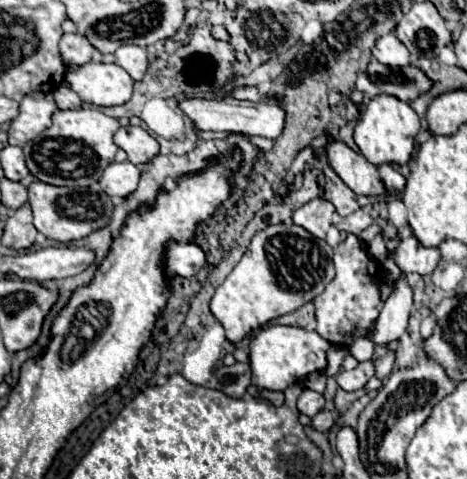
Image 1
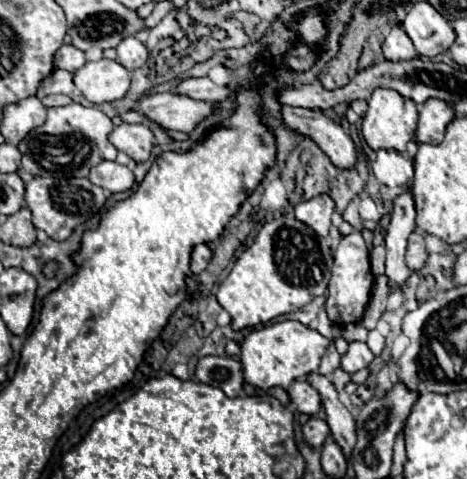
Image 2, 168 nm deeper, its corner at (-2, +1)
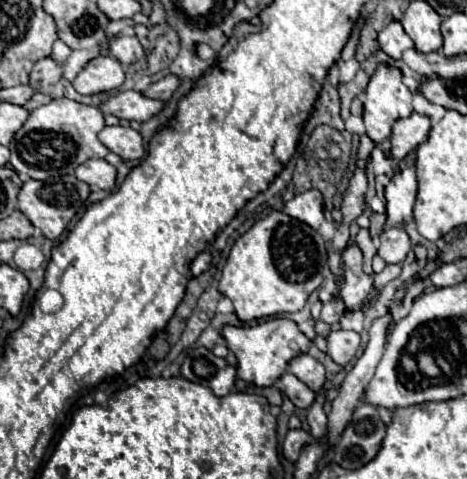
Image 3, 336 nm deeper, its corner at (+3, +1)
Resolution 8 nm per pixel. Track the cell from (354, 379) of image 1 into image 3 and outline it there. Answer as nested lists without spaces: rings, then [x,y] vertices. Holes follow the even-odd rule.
[[[338,330],[338,332],[330,332],[328,336],[328,356],[340,366],[346,366],[356,356],[358,348],[360,348],[358,332]]]

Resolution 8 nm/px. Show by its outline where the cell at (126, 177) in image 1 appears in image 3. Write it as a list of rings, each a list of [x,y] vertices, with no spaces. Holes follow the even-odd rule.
[[[88,160],[76,168],[76,178],[92,188],[112,190],[116,186],[116,168],[106,160]]]

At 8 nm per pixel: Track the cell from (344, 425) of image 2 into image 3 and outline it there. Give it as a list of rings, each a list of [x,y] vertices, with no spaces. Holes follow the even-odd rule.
[[[302,354],[290,362],[288,372],[300,378],[312,392],[320,394],[324,398],[324,408],[330,410],[330,400],[326,398],[326,390],[324,390],[326,374],[324,374],[324,366],[318,360],[314,360],[310,354]]]

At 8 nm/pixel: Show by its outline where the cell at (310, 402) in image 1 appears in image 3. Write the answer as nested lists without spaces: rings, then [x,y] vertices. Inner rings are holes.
[[[286,372],[280,382],[284,384],[284,394],[290,398],[290,402],[296,406],[296,408],[310,408],[316,400],[316,394],[302,382],[298,380],[294,374]]]

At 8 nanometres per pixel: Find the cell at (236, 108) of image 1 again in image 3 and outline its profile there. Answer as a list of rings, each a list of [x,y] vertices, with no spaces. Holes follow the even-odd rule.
[[[126,90],[126,92],[112,96],[108,102],[102,104],[102,108],[118,118],[124,118],[124,120],[146,122],[152,116],[158,116],[162,112],[164,102],[148,98],[136,90]]]

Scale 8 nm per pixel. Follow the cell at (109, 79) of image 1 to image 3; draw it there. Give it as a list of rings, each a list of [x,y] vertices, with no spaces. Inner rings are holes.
[[[98,56],[86,64],[86,68],[76,76],[72,84],[82,96],[110,92],[124,84],[124,70],[116,58]]]

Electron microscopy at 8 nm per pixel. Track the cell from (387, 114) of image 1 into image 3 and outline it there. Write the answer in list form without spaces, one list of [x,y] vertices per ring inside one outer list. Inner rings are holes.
[[[380,66],[376,74],[370,78],[366,88],[366,100],[364,100],[364,124],[366,134],[372,138],[374,144],[382,144],[390,140],[392,126],[400,118],[408,118],[412,114],[412,92],[404,86],[402,74],[396,68]]]

